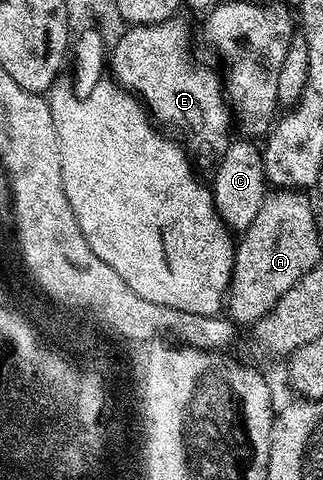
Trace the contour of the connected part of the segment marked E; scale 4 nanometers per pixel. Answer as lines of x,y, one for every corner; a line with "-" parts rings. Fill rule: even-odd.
180,19
163,21
157,25
133,25
125,28
118,43
110,49
110,73
116,76
113,77
115,84
139,98
144,108
161,126
169,125
164,127
184,132
183,144
197,170
211,170
226,155
233,142
231,133
232,129
234,133
234,114
228,104
224,82
219,72
192,65
192,57
188,54
188,29

